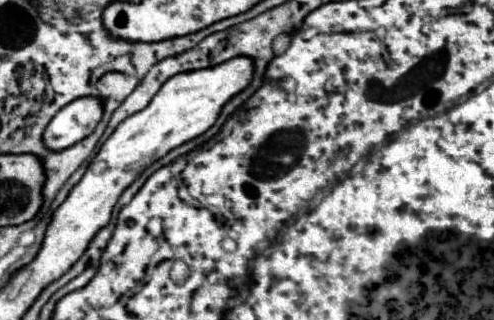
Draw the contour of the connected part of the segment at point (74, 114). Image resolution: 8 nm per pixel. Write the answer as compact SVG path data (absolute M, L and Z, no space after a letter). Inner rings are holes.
M78 98L64 106L48 124L44 142L50 150L64 150L90 136L104 114L100 98Z

